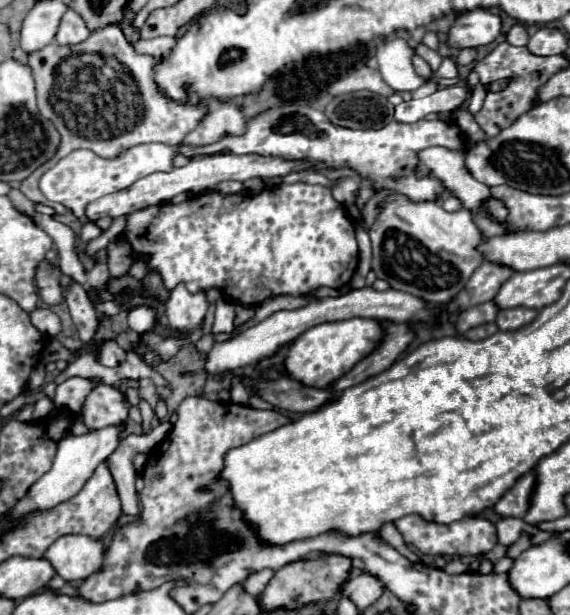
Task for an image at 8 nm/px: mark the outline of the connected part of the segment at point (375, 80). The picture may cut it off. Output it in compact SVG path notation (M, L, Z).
M357 68L353 70L351 74L331 82L331 86L327 88L327 92L331 96L343 96L343 94L349 94L349 92L355 92L355 90L371 90L375 94L383 94L383 96L393 96L395 90L391 90L391 86L387 86L379 74L379 70L373 70L373 68Z

